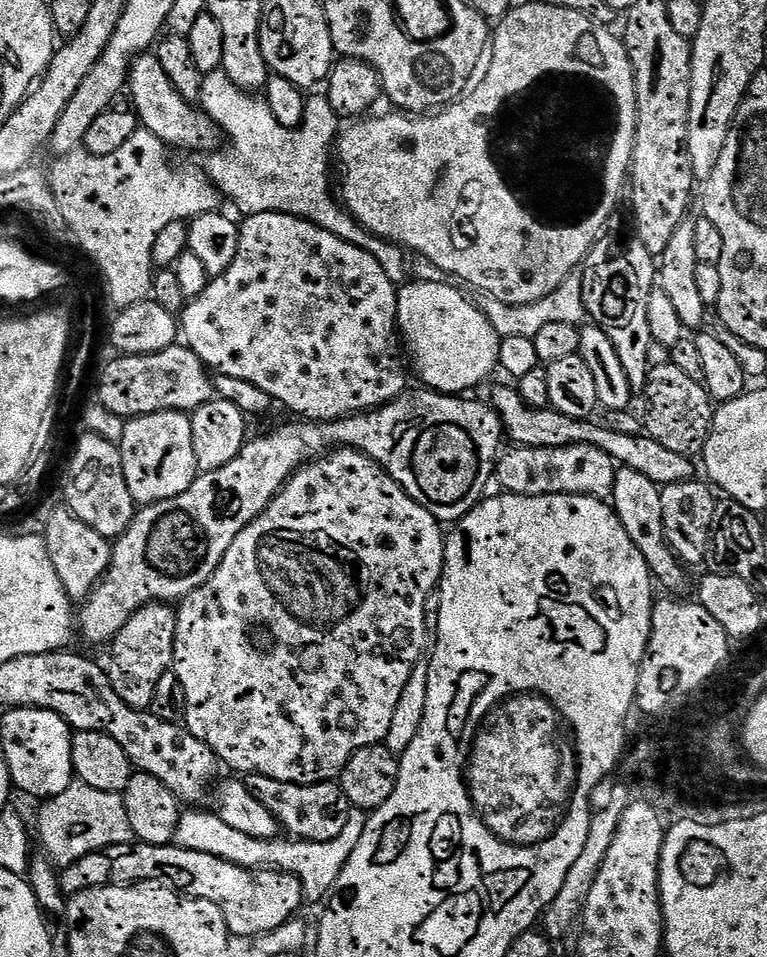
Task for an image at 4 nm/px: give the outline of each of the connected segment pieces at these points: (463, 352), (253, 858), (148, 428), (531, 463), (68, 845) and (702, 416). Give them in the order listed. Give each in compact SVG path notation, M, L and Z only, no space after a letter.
M420 280L417 284L414 282L408 282L403 285L397 291L396 297L398 298L398 314L396 315L396 323L398 325L398 331L402 337L403 343L412 351L412 360L416 363L416 372L420 375L420 380L425 389L431 390L433 392L439 392L441 394L468 394L471 388L476 388L492 371L497 371L500 362L500 342L501 336L496 333L494 326L490 318L487 317L485 309L479 304L476 305L474 301L467 300L462 293L456 288L451 288L448 284L439 284L436 280Z
M188 810L181 815L180 831L178 833L179 847L189 848L190 850L202 850L202 854L214 854L226 862L237 864L239 868L249 870L279 870L289 876L294 876L300 881L300 885L304 888L305 897L307 897L309 901L320 900L328 891L331 893L333 889L336 888L336 880L342 874L342 870L346 866L350 854L354 854L354 849L357 848L358 841L362 839L362 832L368 824L369 817L369 813L364 810L349 811L346 830L342 830L342 834L338 834L338 838L334 838L330 842L314 842L313 840L297 840L295 838L259 840L250 834L242 834L242 830L234 830L234 826L226 823L215 811L200 811L204 810Z
M169 410L129 419L118 447L126 486L137 505L157 504L174 498L196 481L198 469L192 441L192 421L183 412Z
M593 444L566 446L512 446L499 457L495 479L505 493L514 496L596 496L607 501L612 494L618 464Z
M74 782L66 790L62 790L62 794L45 799L43 804L38 840L39 843L40 840L44 843L43 851L57 865L67 866L91 852L104 852L111 844L128 846L133 843L130 818L126 814L121 793L94 790L94 786Z
M660 364L657 368L655 365L648 369L648 381L642 389L642 396L648 403L644 408L644 414L642 413L643 427L650 439L658 442L658 446L666 446L666 450L674 450L674 454L682 454L689 458L699 457L710 434L714 411L714 401L703 383L686 375L686 368L680 364Z

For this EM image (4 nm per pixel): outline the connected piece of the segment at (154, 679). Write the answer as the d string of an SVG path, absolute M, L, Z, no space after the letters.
M160 602L147 604L135 612L114 637L116 673L113 671L110 676L112 688L131 708L151 709L158 680L172 667L177 613L168 608L171 607Z

